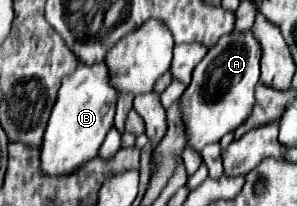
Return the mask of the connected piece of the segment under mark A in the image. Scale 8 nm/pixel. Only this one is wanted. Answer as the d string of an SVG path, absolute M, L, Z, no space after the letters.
M251 31L243 35L229 33L207 51L193 71L193 79L179 99L187 145L203 151L205 145L219 143L225 133L235 131L255 105L255 85L259 81L259 43Z

